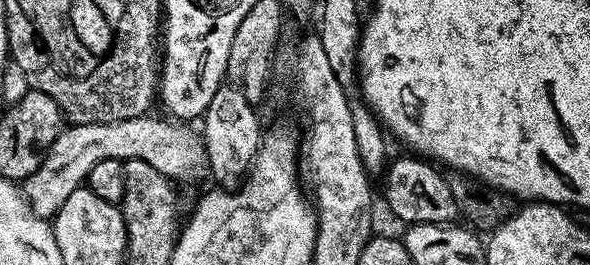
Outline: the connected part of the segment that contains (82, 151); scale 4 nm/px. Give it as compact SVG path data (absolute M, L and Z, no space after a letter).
M149 117L99 124L66 125L38 162L35 172L31 172L31 176L24 180L23 193L29 206L41 218L52 219L59 212L59 208L63 208L67 196L71 196L71 192L88 179L91 168L95 168L99 160L119 160L124 163L127 158L138 158L178 183L197 182L204 174L210 173L204 137L189 127L192 125L178 124L164 117Z

